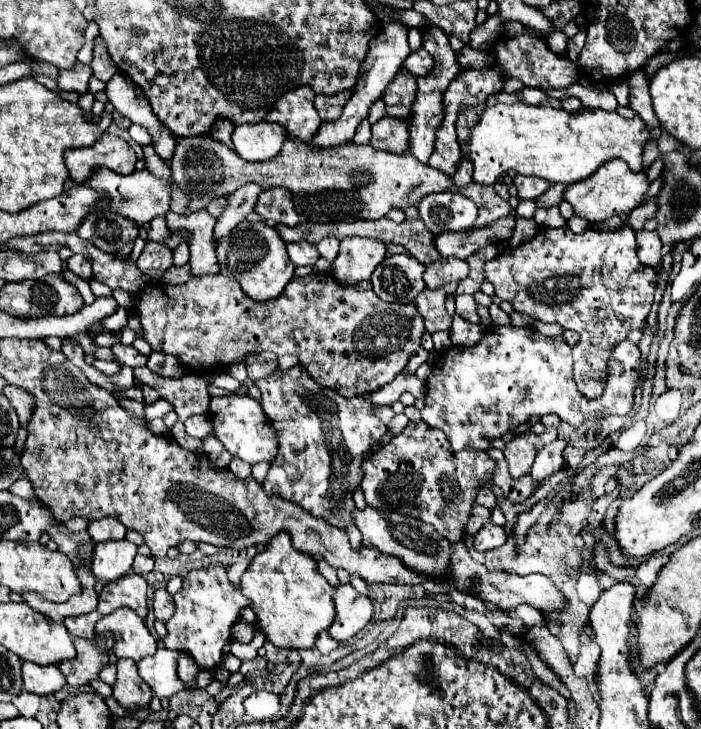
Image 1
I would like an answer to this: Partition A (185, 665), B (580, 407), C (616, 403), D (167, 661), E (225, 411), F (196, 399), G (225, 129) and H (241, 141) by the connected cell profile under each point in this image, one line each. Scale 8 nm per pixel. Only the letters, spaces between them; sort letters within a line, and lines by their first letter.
A
B C
D
E
F
G
H

